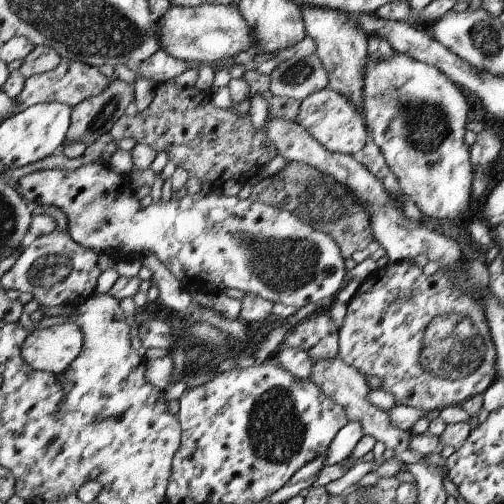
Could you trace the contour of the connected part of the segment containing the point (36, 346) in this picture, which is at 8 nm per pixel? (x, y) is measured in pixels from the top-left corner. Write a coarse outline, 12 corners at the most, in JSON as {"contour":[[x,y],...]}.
{"contour":[[77,324],[31,328],[21,358],[61,374],[79,356]]}

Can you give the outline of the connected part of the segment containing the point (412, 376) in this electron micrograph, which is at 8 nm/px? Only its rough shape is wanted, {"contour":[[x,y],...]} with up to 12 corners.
{"contour":[[445,270],[361,280],[339,358],[395,406],[497,380],[483,304]]}

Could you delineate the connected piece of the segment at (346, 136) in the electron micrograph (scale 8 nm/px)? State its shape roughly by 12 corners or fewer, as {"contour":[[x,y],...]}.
{"contour":[[339,92],[307,96],[295,120],[333,154],[369,140],[363,116]]}

